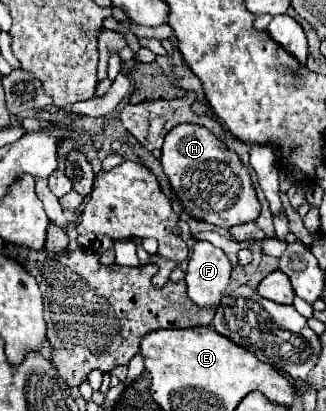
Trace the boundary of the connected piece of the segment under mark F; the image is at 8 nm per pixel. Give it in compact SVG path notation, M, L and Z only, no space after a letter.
M198 240L192 248L186 272L188 296L204 308L218 308L230 284L232 264L228 256L210 242Z

